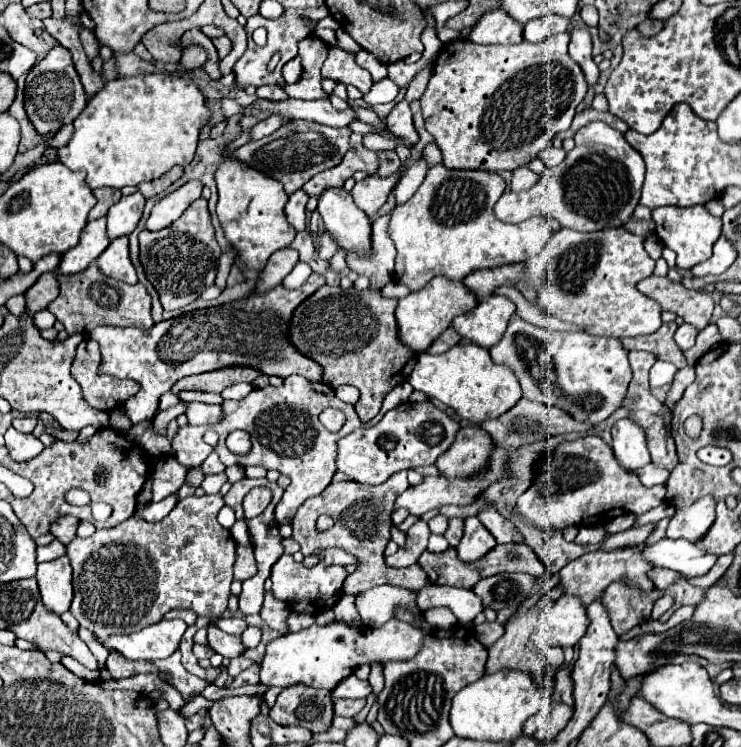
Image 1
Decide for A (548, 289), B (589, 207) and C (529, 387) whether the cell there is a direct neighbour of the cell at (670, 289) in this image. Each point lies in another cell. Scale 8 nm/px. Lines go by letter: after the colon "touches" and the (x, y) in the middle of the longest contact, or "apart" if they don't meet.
A: touches (648, 295)
B: apart
C: apart

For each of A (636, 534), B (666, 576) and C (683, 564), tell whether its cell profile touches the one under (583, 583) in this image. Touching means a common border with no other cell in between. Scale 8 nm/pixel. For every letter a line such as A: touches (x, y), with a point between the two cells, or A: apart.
A: touches (619, 548)
B: touches (650, 577)
C: touches (645, 558)

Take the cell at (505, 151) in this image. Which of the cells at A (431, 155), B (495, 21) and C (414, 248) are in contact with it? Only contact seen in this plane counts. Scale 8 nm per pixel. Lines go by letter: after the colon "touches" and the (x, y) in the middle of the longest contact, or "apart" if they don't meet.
A: touches (439, 150)
B: touches (493, 44)
C: touches (469, 169)

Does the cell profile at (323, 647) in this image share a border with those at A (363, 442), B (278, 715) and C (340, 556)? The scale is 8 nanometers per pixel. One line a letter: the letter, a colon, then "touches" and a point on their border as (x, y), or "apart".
A: apart
B: touches (306, 685)
C: apart

